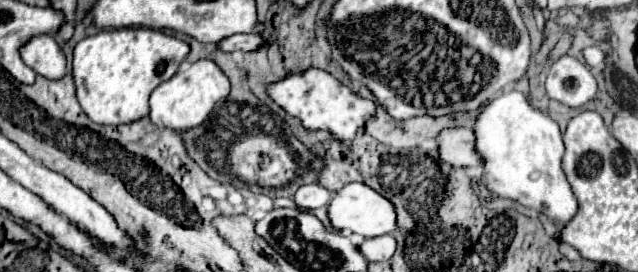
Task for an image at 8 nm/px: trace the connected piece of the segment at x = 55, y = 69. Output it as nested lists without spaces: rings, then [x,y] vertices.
[[[36,36],[22,46],[22,60],[40,76],[60,80],[66,76],[66,54],[52,36]]]

